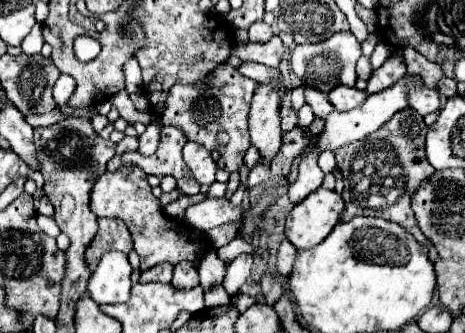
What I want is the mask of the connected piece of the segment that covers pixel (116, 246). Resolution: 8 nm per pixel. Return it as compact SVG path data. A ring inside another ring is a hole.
M100 218L98 220L100 228L98 228L98 234L96 238L92 240L92 244L88 246L88 254L86 254L86 262L90 266L90 270L96 270L100 258L106 254L106 252L112 252L112 250L118 250L118 252L124 252L124 254L130 254L134 248L132 248L132 238L130 238L130 232L126 228L126 224L122 220L110 220L110 218Z

